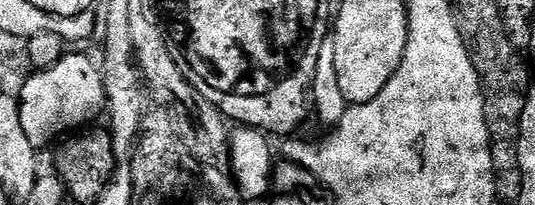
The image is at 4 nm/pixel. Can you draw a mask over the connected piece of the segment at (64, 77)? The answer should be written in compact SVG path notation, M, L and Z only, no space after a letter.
M65 53L52 67L29 74L25 87L19 93L18 102L22 129L26 129L30 145L43 149L47 143L55 144L61 137L88 125L83 123L105 114L106 96L101 68L97 64L95 67L84 55Z

